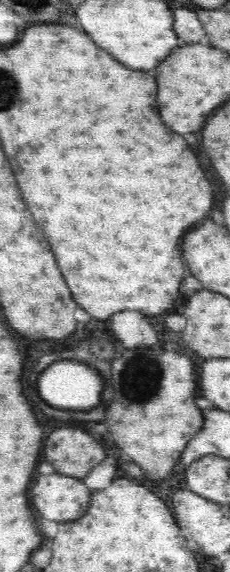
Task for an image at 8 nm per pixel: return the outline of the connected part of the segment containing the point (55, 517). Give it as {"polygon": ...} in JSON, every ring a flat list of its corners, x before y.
{"polygon":[[38,475,32,485,30,485,30,503,32,507,40,513,40,517,48,519,48,521,72,521,72,517,80,517,80,513,84,515,90,501,89,488,84,484,83,480,70,476,58,475]]}

